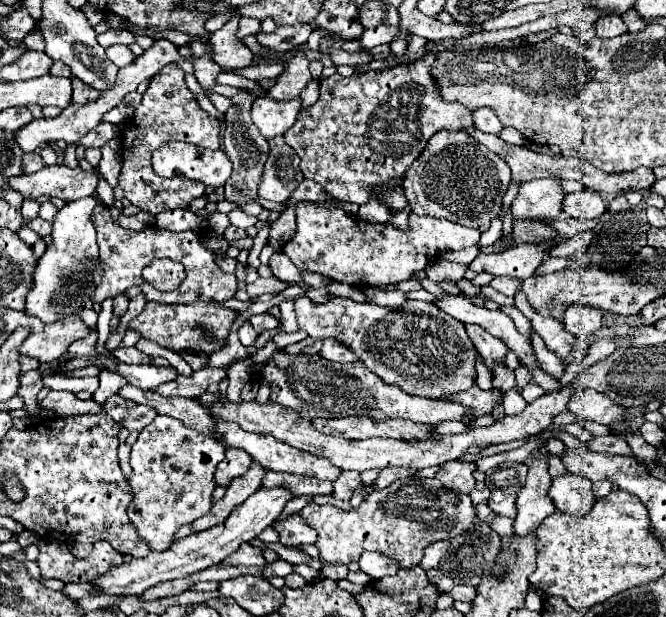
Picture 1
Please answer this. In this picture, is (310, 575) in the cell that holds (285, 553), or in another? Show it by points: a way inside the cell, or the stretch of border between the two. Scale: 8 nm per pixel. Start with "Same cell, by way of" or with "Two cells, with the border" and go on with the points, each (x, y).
Two cells, with the border (295, 565), (307, 564), (310, 567), (314, 568), (315, 570), (323, 573)

